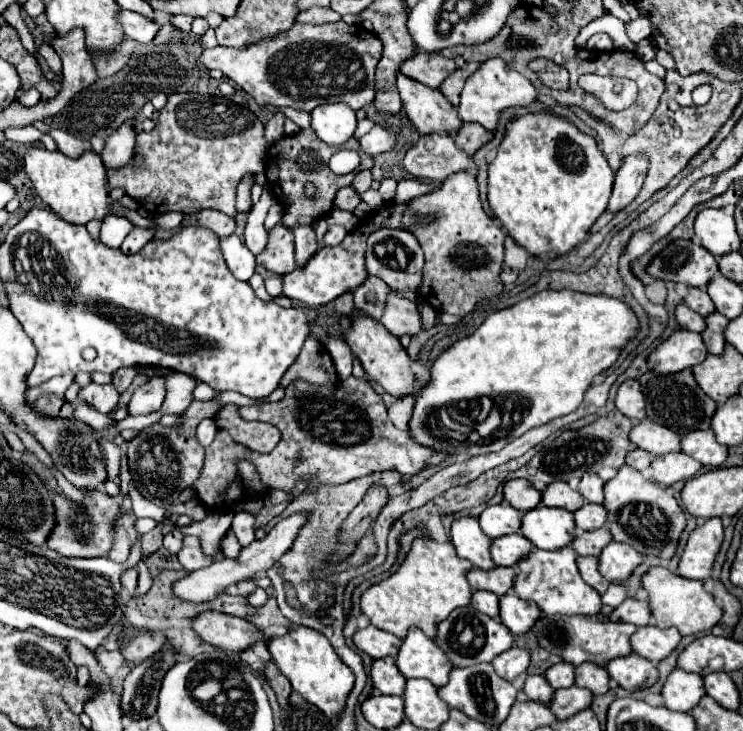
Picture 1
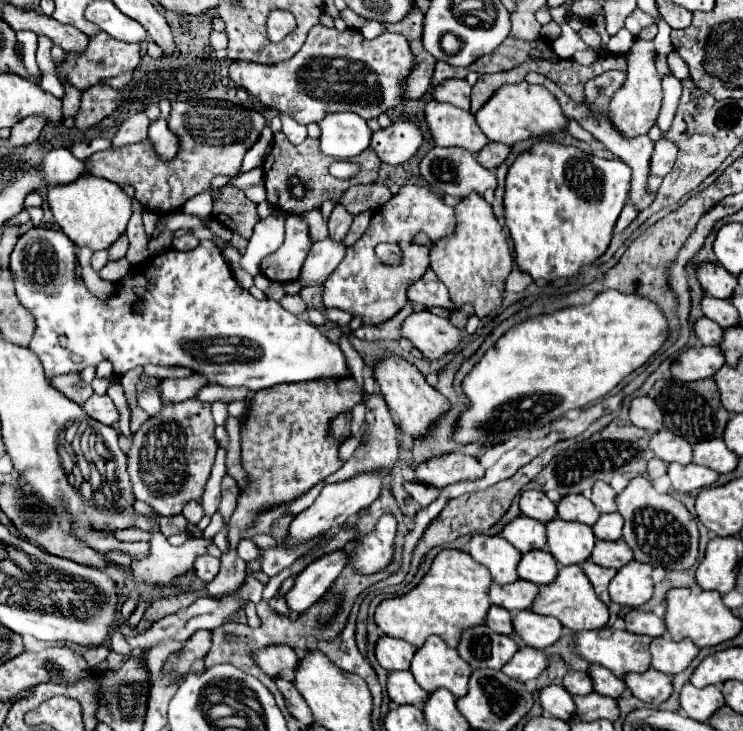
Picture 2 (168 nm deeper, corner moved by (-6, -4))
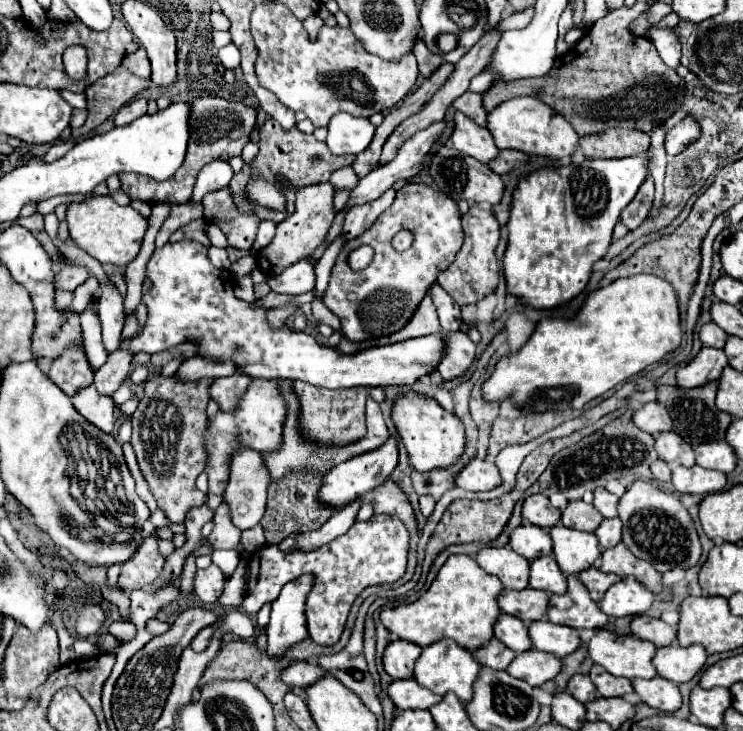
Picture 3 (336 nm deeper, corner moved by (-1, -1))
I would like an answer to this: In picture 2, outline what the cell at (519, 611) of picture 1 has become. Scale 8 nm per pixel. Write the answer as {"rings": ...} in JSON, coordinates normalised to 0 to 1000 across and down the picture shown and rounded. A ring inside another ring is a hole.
{"rings":[[[717,834],[690,837],[690,859],[693,859],[693,867],[709,884],[717,884],[725,889],[750,878],[755,873],[755,865],[758,865],[758,856],[750,845],[728,843]]]}

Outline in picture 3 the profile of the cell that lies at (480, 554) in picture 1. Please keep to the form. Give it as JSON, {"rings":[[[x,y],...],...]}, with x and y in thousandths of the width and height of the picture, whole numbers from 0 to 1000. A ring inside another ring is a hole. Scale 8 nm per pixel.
{"rings":[[[651,748],[641,759],[641,770],[659,787],[668,787],[681,806],[708,806],[711,803],[711,765],[689,754],[686,748],[665,751]]]}

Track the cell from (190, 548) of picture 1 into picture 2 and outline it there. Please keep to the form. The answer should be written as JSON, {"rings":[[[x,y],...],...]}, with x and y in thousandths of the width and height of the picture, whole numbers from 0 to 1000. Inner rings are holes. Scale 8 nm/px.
{"rings":[[[279,758],[265,761],[265,766],[262,766],[262,772],[260,772],[260,780],[262,780],[262,785],[279,799],[279,796],[284,796],[284,793],[292,788],[292,782],[295,782],[295,763],[287,763],[287,761],[279,761]]]}

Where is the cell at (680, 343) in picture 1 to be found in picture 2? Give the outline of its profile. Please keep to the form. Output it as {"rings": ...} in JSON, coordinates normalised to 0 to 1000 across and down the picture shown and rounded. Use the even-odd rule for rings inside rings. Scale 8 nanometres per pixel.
{"rings":[[[930,473],[919,479],[903,498],[903,514],[917,523],[957,517],[976,490],[965,473]]]}

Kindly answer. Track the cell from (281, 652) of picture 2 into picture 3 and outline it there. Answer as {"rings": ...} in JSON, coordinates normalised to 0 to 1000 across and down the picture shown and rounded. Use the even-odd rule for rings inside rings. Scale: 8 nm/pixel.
{"rings":[[[398,904],[396,910],[390,910],[382,921],[380,921],[380,929],[388,934],[388,937],[396,937],[396,940],[406,940],[412,943],[415,937],[423,937],[431,926],[436,926],[439,918],[431,915],[428,910],[417,910],[412,904]]]}

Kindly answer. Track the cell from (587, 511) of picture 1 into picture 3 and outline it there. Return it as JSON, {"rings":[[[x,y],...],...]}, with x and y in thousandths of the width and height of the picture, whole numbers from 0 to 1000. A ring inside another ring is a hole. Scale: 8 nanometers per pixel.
{"rings":[[[813,710],[810,718],[802,724],[802,735],[813,751],[821,751],[837,740],[837,713],[829,710]]]}

